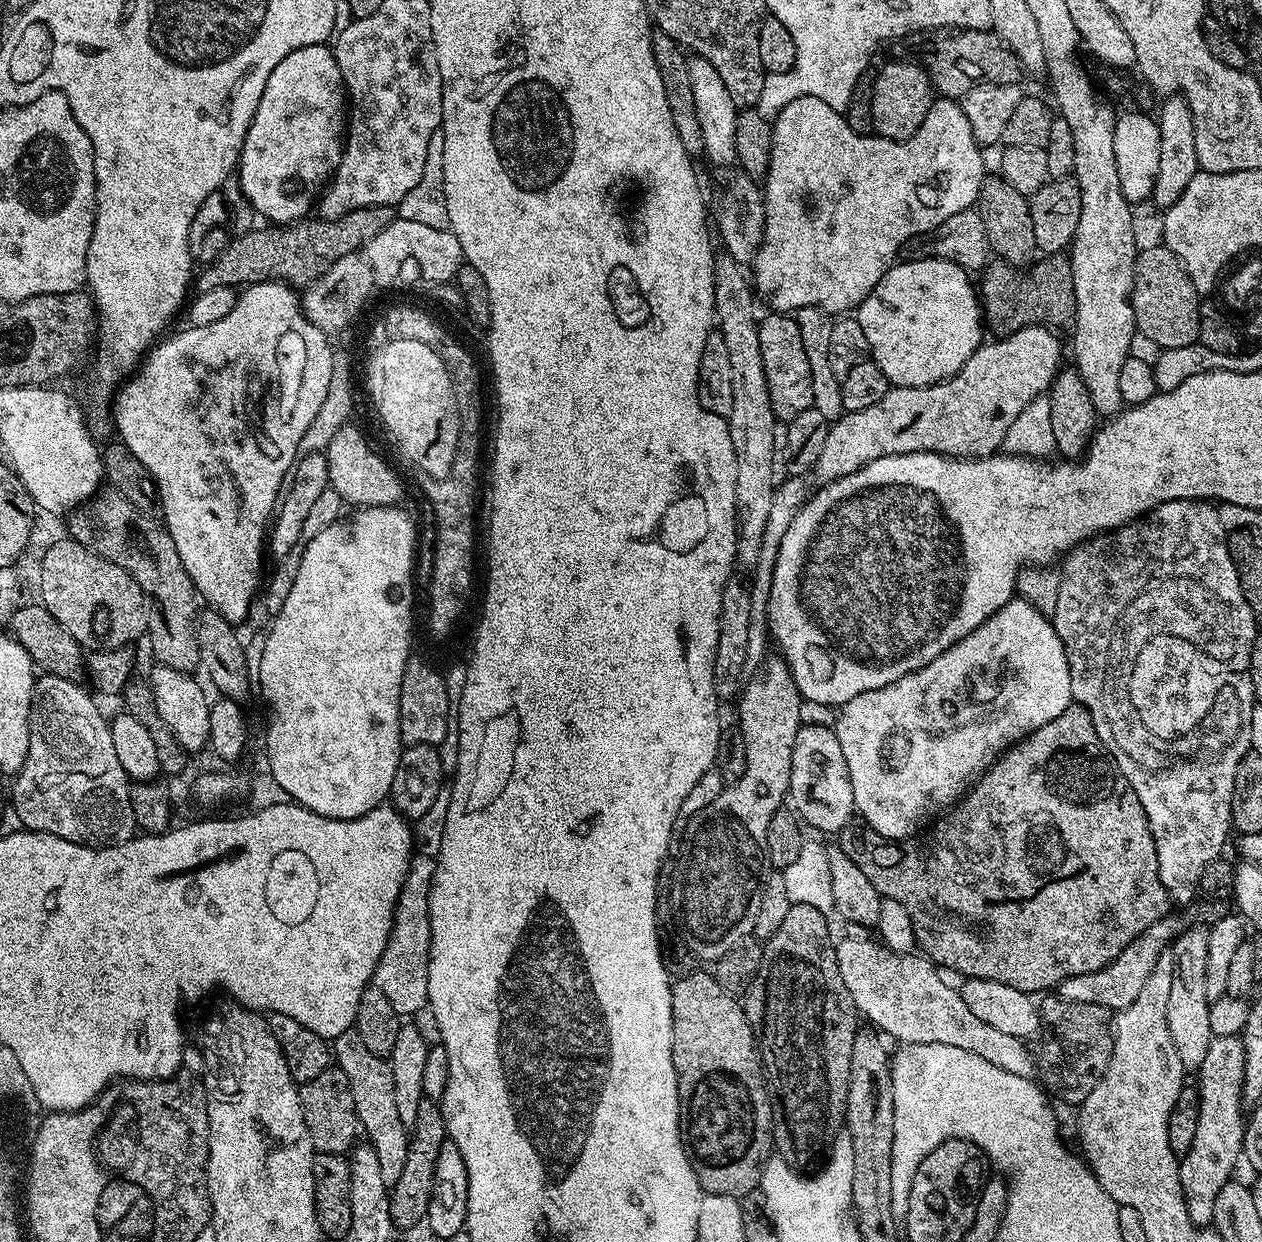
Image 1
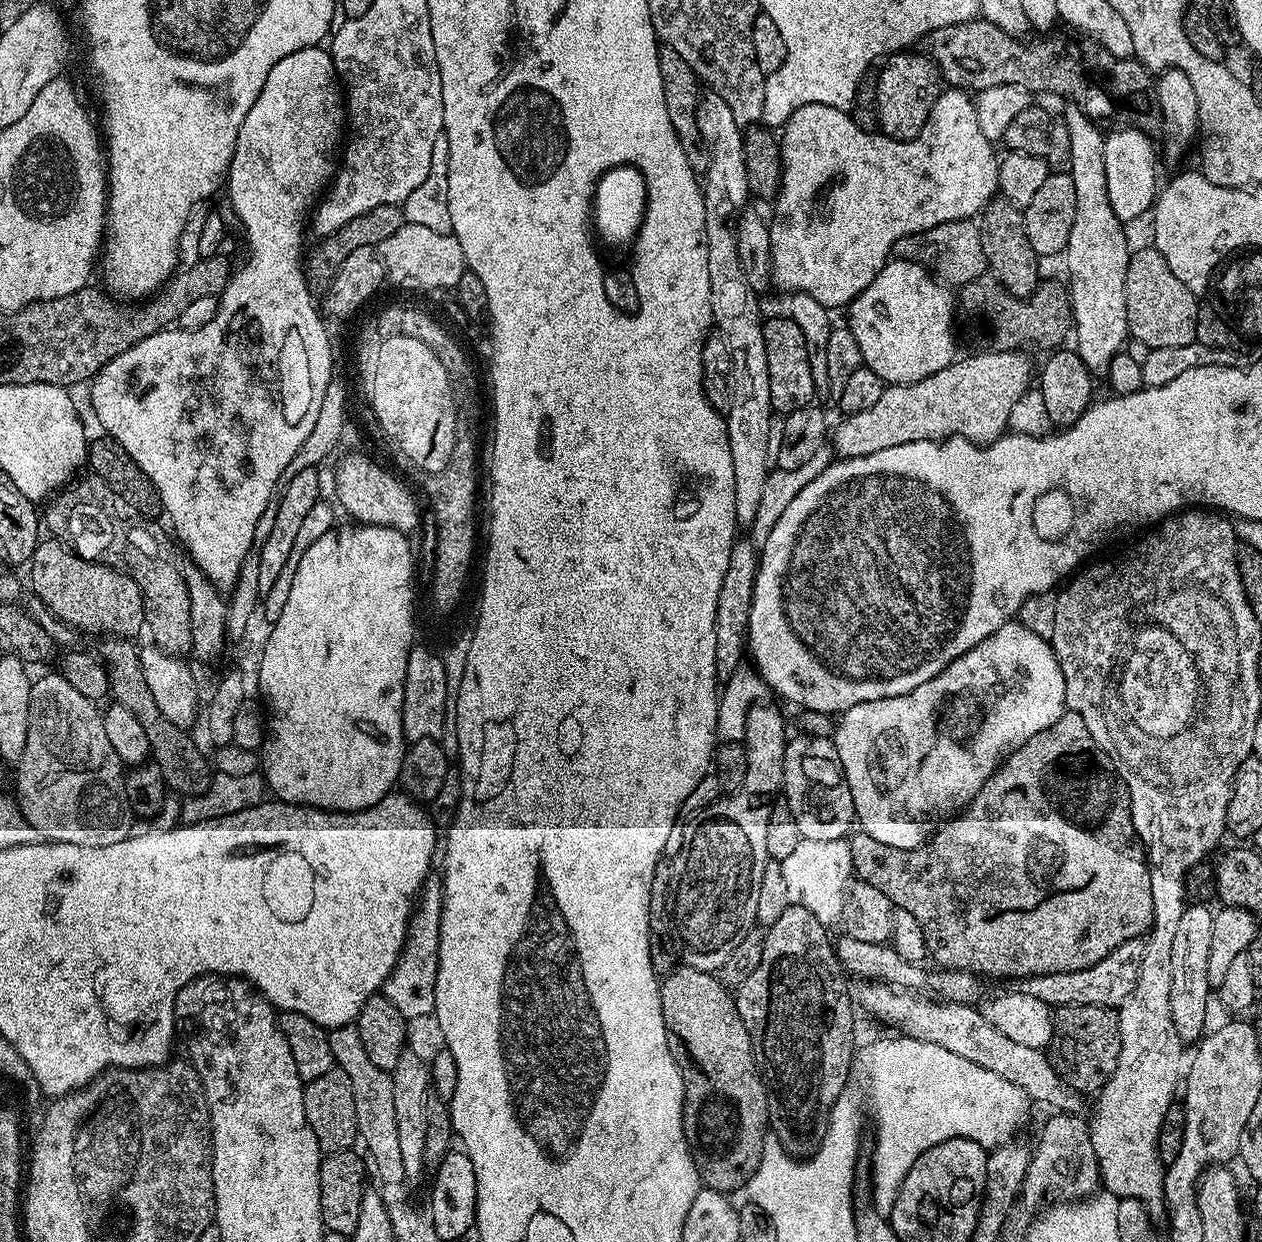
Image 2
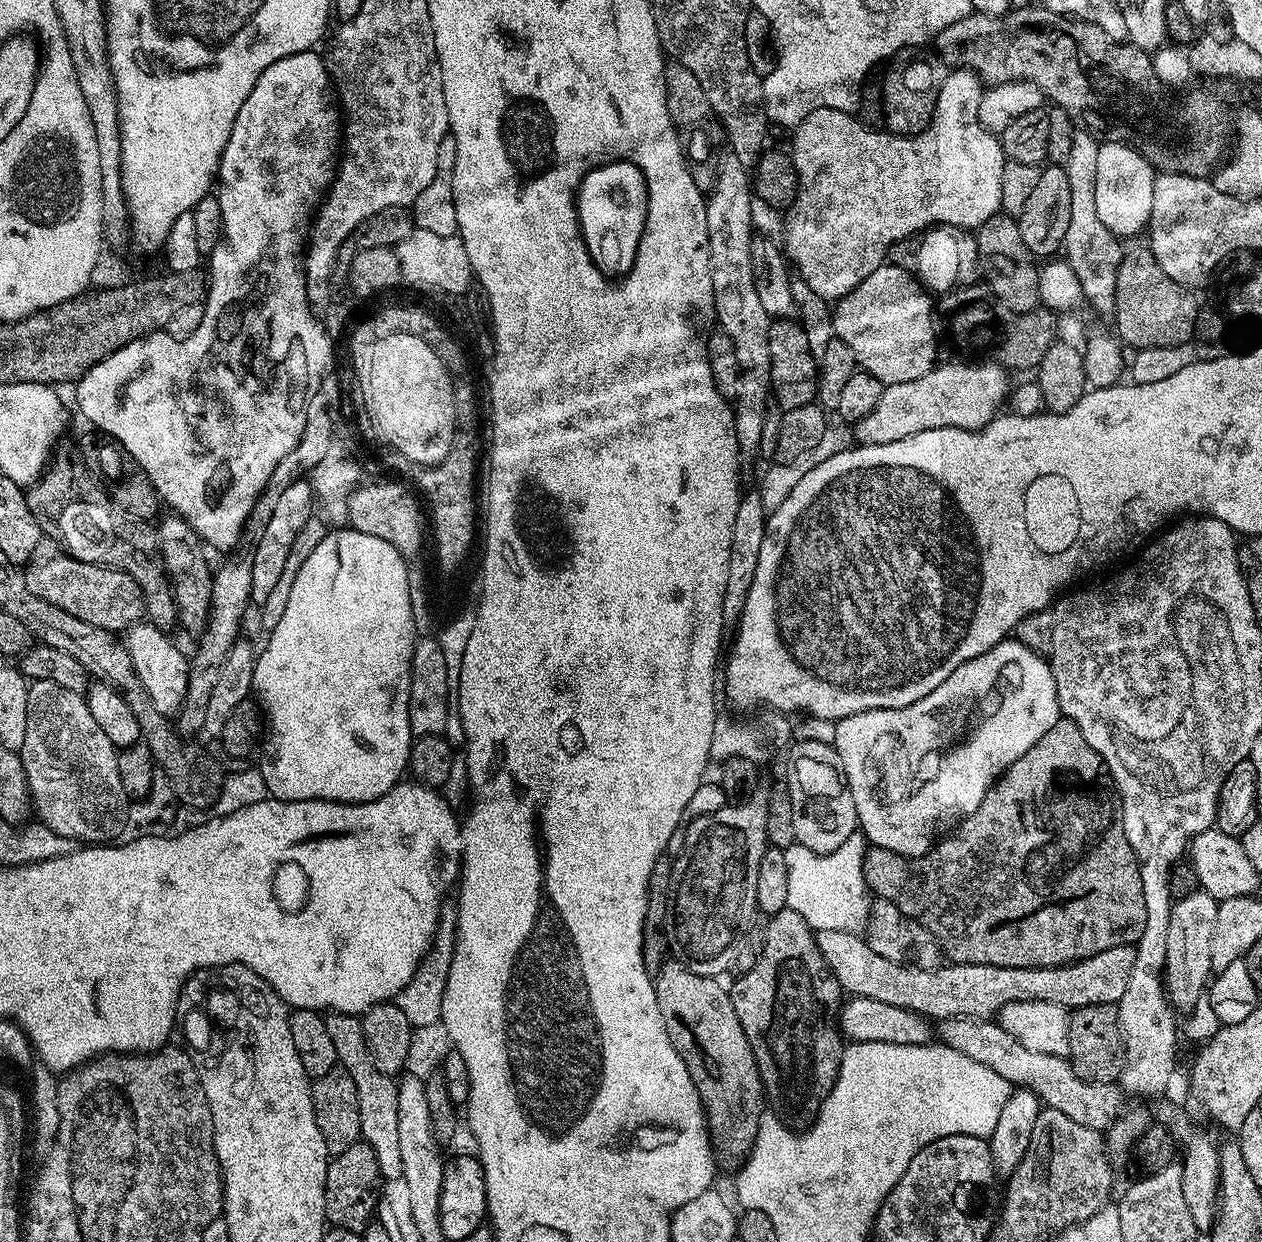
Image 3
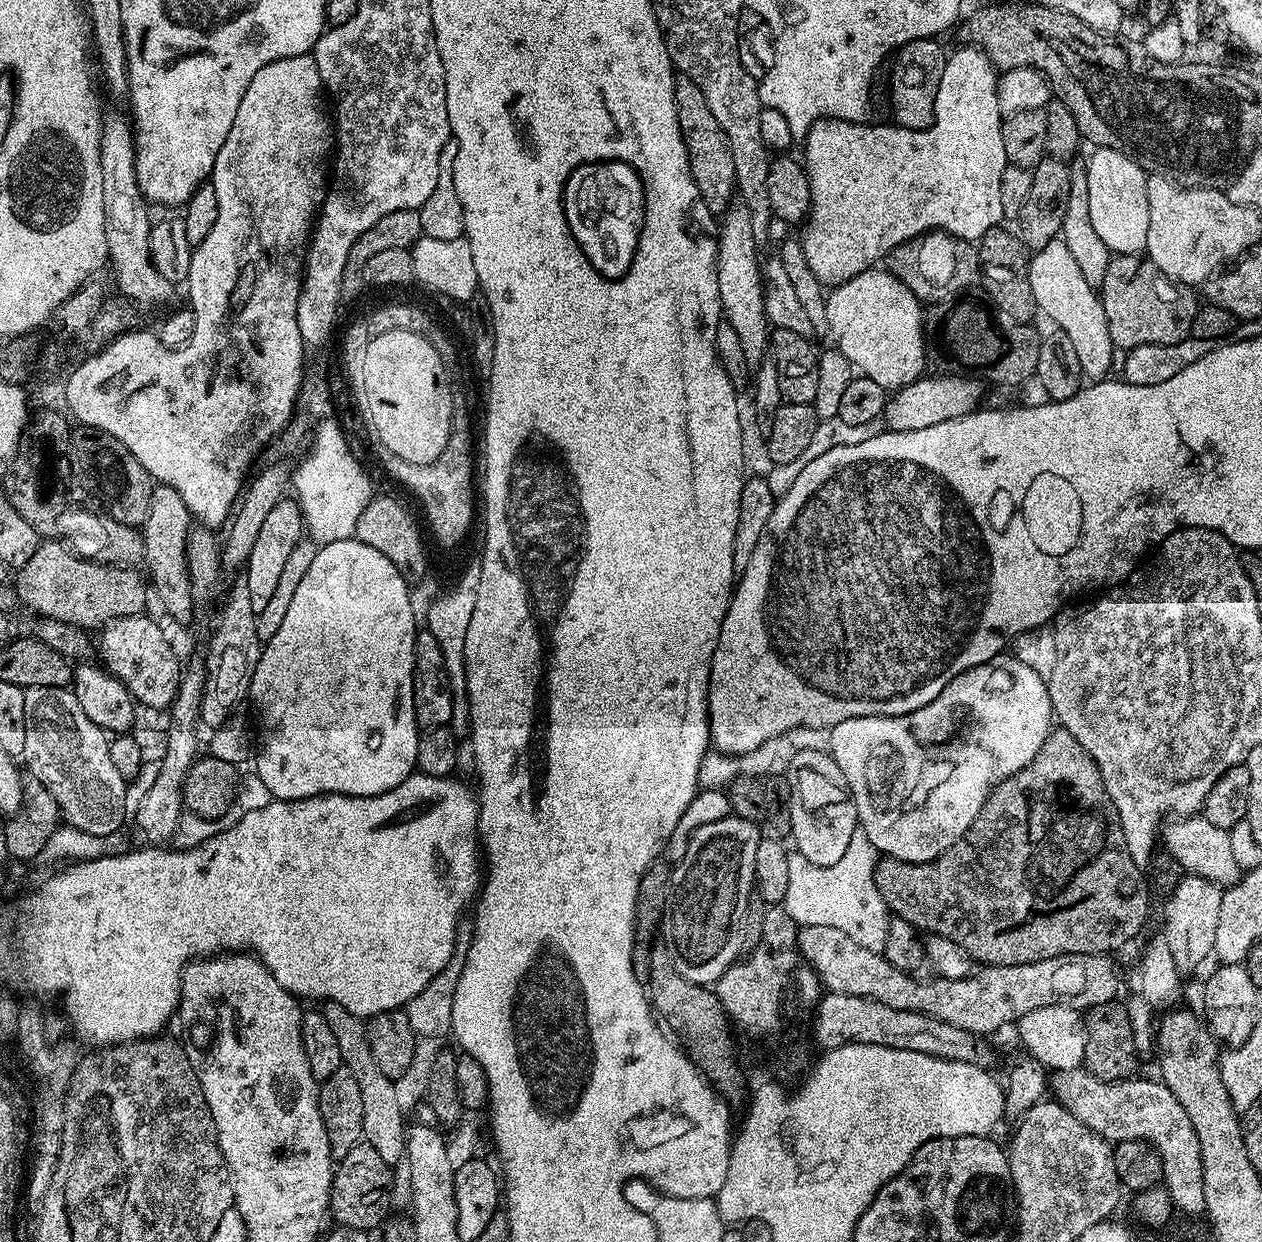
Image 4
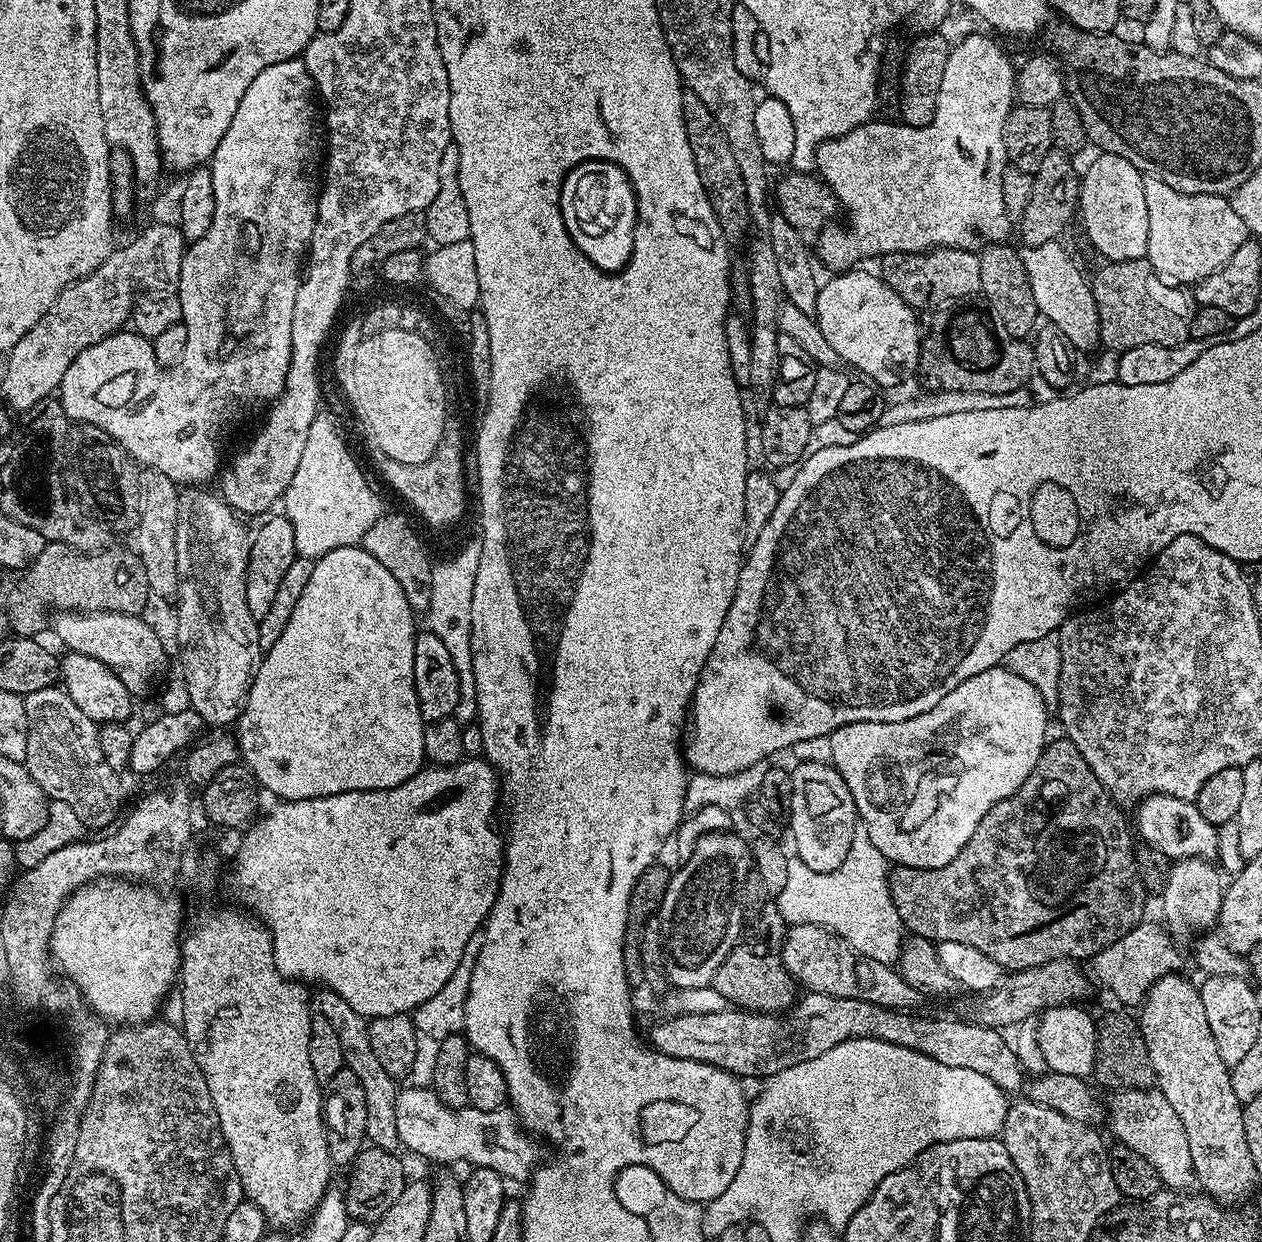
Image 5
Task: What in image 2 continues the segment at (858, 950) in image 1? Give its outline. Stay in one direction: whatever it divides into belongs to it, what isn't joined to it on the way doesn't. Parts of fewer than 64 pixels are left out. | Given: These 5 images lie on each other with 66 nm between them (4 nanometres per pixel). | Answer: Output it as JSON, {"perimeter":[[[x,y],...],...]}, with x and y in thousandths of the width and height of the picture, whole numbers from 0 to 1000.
{"perimeter":[[[685,791],[681,794],[682,795],[680,800],[678,800],[679,809],[682,809],[694,820],[712,827],[709,829],[716,833],[727,838],[739,839],[754,849],[778,858],[779,861],[787,862],[811,878],[815,886],[821,888],[822,886],[824,889],[831,889],[834,894],[839,894],[843,897],[857,895],[857,880],[845,872],[838,857],[831,851],[830,854],[825,845],[809,842],[807,839],[801,838],[797,833],[792,832],[774,811],[739,804],[725,804],[708,795],[707,793],[697,791]]]}

